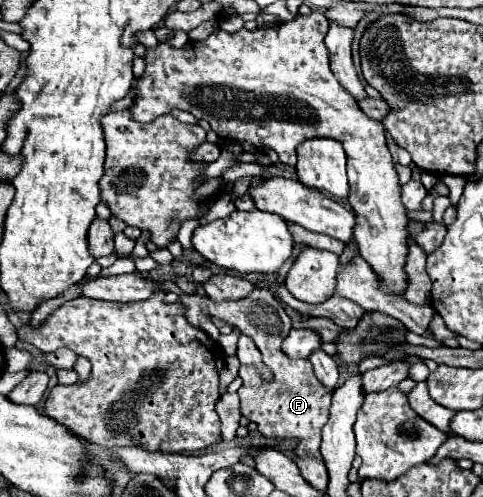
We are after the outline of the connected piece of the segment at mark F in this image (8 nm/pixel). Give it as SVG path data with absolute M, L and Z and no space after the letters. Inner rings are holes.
M255 285L255 289L239 301L223 301L217 303L209 297L201 297L197 293L193 295L181 295L177 299L185 307L185 317L193 327L205 329L205 332L214 340L220 335L218 328L212 323L211 317L217 317L231 327L237 327L241 333L253 339L257 349L261 351L263 363L271 369L273 381L263 383L259 377L259 371L255 367L241 365L239 377L243 379L241 389L237 391L241 401L241 415L249 421L257 423L257 431L271 439L289 439L299 437L297 451L291 451L289 455L299 457L321 457L319 445L321 445L321 429L329 419L329 407L331 407L331 393L325 389L325 385L313 375L313 367L307 359L289 359L281 351L281 341L291 331L291 317L285 313L285 305L265 287Z

